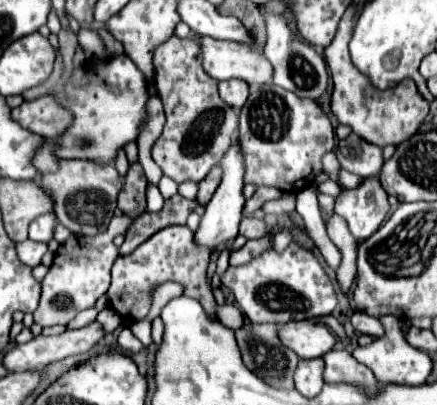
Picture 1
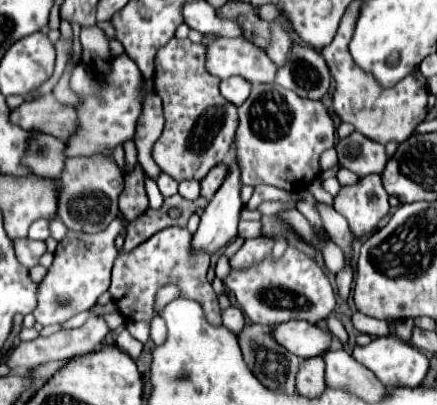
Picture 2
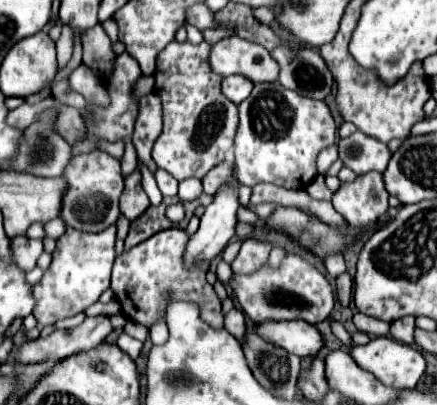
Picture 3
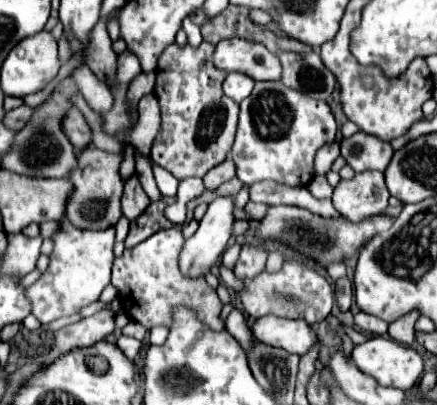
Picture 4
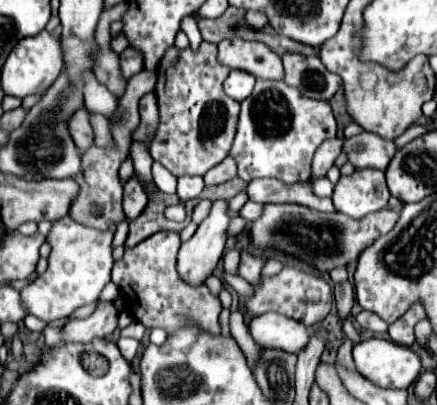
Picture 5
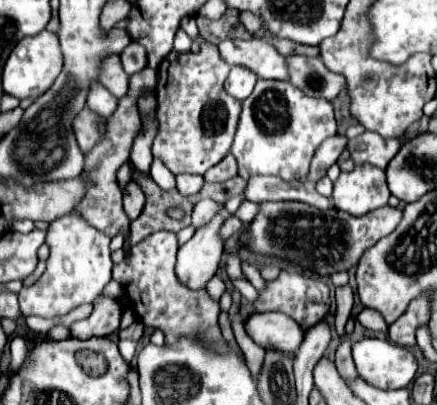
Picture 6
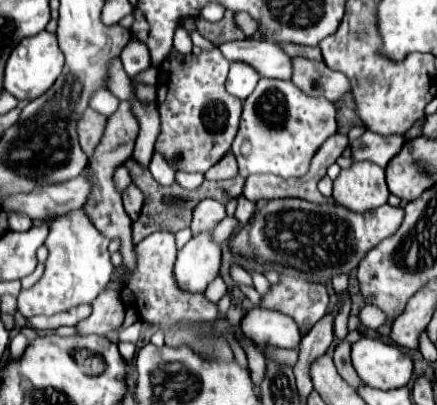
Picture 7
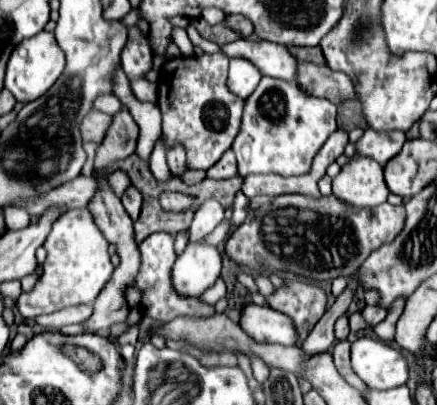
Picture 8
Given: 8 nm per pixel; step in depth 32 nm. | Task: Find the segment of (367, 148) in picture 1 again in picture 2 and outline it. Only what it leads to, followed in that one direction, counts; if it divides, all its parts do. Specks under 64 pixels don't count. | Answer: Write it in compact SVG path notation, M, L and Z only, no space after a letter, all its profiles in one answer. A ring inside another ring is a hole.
M358 132L340 140L336 144L336 152L338 152L340 166L348 168L350 172L358 174L360 178L364 178L368 174L380 174L388 160L382 144L364 140L364 136L360 136Z

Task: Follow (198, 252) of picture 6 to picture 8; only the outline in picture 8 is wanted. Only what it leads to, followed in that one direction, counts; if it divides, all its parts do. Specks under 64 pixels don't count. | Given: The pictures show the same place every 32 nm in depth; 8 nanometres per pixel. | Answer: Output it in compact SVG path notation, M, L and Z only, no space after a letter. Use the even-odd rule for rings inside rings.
M204 238L188 242L172 268L172 286L186 296L200 296L220 276L220 252Z

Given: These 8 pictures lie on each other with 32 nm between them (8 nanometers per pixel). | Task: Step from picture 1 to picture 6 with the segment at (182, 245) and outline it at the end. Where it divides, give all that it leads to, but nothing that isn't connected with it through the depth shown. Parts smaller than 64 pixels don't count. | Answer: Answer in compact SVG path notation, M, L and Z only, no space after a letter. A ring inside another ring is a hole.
M156 232L142 240L140 244L132 246L128 256L114 266L112 278L124 288L130 308L134 310L136 318L148 328L160 328L166 334L166 342L170 344L184 332L200 332L204 340L208 340L210 348L216 352L226 352L226 342L220 334L218 314L220 304L218 300L210 298L206 288L190 290L188 286L180 284L176 276L176 252L178 252L178 238L174 232Z

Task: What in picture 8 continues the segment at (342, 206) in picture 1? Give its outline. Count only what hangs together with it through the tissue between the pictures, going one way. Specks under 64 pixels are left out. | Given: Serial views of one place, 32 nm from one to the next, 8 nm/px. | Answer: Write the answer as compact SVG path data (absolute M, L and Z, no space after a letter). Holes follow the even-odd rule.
M352 158L340 170L340 174L332 180L332 192L338 200L342 200L354 208L374 208L378 204L384 204L390 194L386 182L384 182L384 170L380 168L380 164L376 164L374 160L368 160L368 158Z

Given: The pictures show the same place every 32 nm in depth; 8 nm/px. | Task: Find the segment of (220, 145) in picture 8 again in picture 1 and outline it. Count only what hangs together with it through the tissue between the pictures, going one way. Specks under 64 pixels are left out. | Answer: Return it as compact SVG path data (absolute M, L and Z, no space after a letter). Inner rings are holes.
M170 36L154 50L154 86L164 104L166 126L152 146L152 160L176 184L200 182L220 162L238 128L236 114L218 96L218 82L200 68L200 46L190 38Z

